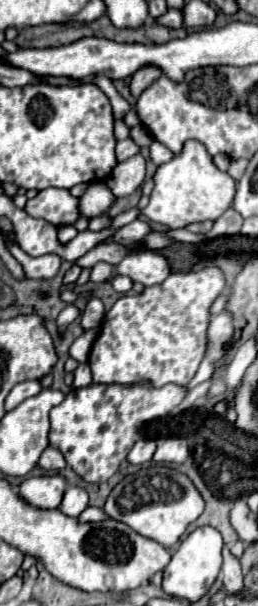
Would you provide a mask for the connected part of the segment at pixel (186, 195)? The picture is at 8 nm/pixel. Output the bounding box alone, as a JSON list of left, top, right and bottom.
[111,141,235,235]

